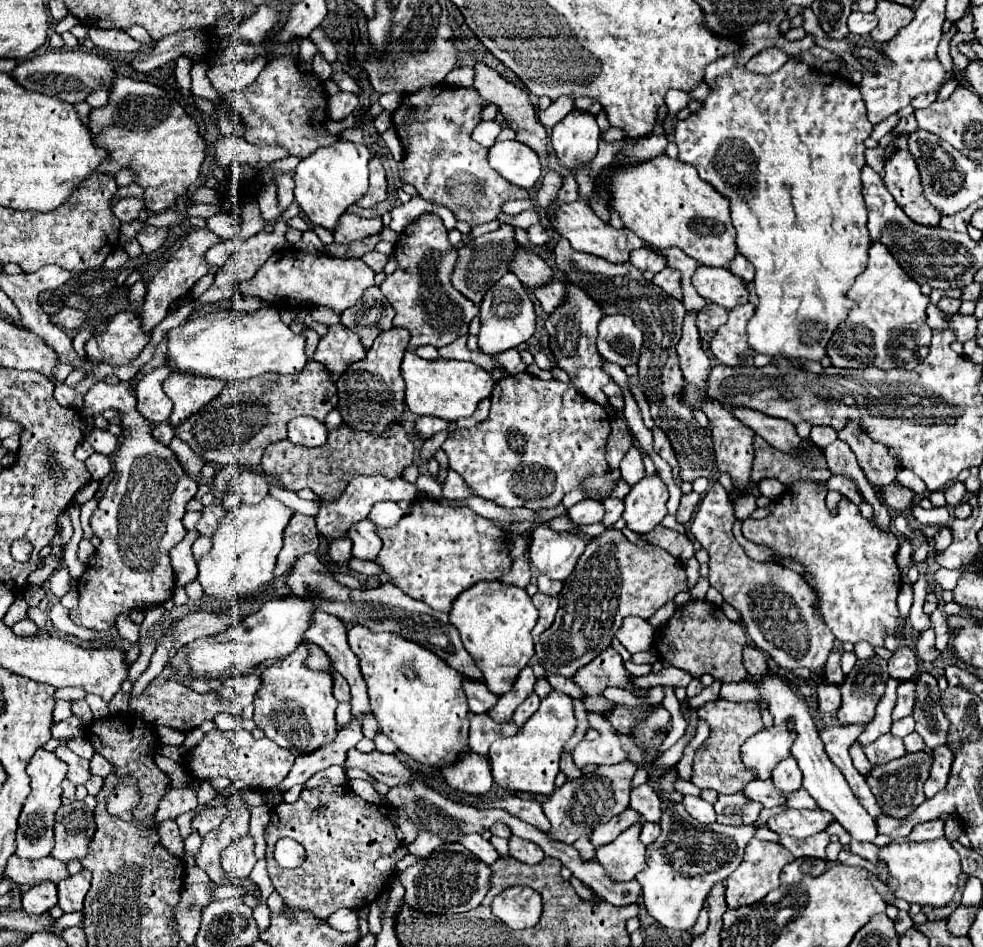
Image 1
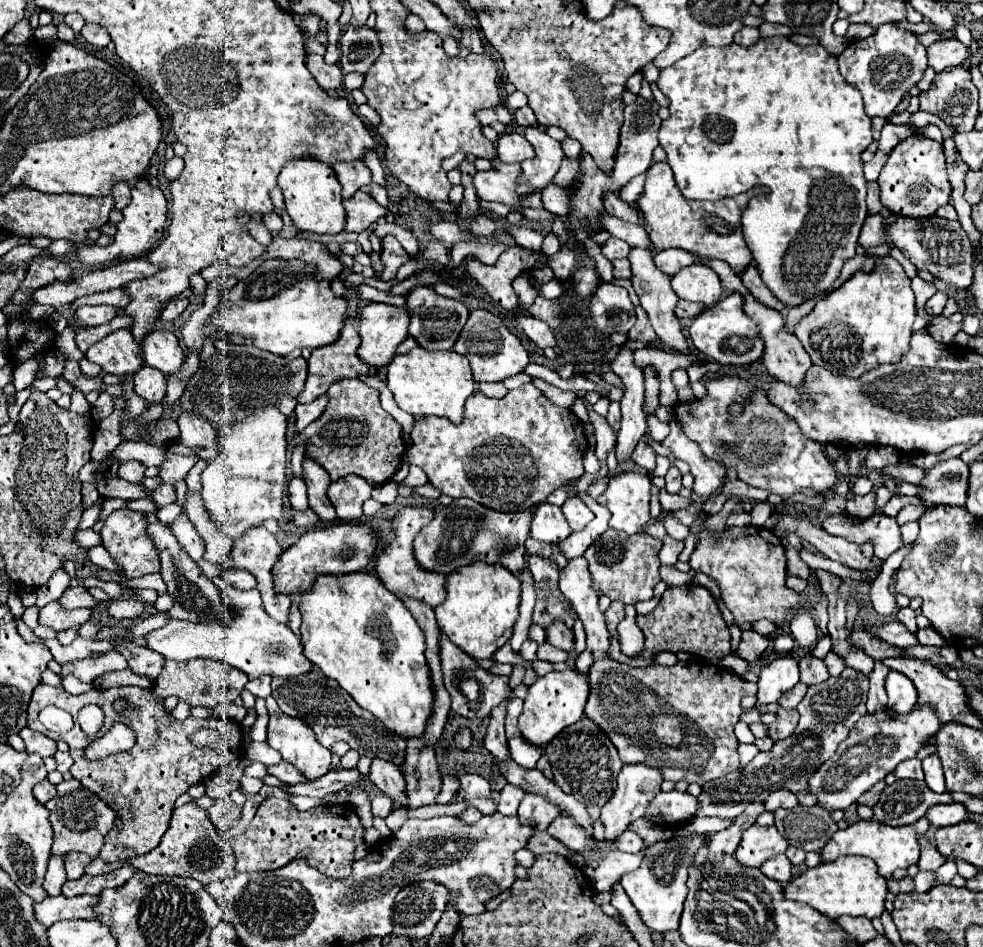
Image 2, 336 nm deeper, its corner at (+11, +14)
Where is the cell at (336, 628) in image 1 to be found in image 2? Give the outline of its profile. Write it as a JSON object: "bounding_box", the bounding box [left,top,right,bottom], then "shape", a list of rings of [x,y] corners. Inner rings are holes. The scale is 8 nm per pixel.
{"bounding_box":[369,757,407,807],"shape":[[[373,757],[371,769],[369,769],[369,779],[377,785],[377,789],[387,793],[393,801],[399,801],[403,807],[407,807],[405,779],[397,765],[393,765],[389,761],[381,761],[379,757]]]}

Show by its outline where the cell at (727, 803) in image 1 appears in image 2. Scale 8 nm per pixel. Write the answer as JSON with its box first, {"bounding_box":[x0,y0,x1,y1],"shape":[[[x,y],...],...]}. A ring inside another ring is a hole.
{"bounding_box":[697,667,869,817],"shape":[[[845,667],[839,677],[829,677],[827,681],[809,687],[805,699],[799,703],[797,711],[801,715],[799,725],[791,737],[785,737],[773,745],[771,751],[761,753],[757,759],[761,763],[753,767],[753,771],[741,771],[739,781],[733,787],[711,785],[703,787],[701,795],[697,797],[699,809],[697,817],[737,817],[745,811],[749,803],[763,803],[765,797],[773,789],[791,789],[803,805],[815,805],[815,797],[807,793],[807,779],[809,775],[825,763],[837,749],[837,745],[849,735],[849,729],[867,713],[865,701],[869,691],[869,677],[853,667]]]}

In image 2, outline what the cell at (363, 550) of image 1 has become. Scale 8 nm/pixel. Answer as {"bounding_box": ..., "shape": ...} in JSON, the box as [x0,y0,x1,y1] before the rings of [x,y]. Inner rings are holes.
{"bounding_box":[327,475,373,523],"shape":[[[349,475],[331,483],[327,495],[337,511],[337,517],[347,523],[355,523],[363,517],[361,505],[371,497],[371,489],[373,487],[369,487],[367,481],[361,481],[361,477]]]}

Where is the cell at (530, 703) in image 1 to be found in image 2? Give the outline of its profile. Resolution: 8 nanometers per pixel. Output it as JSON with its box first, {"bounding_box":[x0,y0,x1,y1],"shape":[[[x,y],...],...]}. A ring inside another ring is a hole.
{"bounding_box":[485,703,509,761],"shape":[[[505,703],[497,705],[497,709],[493,709],[493,713],[489,715],[489,727],[485,735],[485,747],[495,757],[495,761],[503,761],[505,757],[509,757],[503,721],[505,721]]]}

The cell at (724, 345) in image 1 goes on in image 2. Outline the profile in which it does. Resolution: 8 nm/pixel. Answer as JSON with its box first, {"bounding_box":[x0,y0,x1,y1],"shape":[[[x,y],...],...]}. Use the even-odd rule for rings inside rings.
{"bounding_box":[689,293,763,367],"shape":[[[731,293],[723,297],[717,305],[703,311],[689,327],[689,337],[699,353],[721,365],[739,367],[755,363],[763,355],[763,343],[757,335],[757,325],[743,313],[743,297],[739,293]]]}

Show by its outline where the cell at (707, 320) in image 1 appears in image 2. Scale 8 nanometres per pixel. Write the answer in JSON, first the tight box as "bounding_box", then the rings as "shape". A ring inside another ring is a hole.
{"bounding_box":[675,301,705,319],"shape":[[[679,301],[677,307],[675,307],[675,313],[677,313],[679,319],[693,319],[703,311],[705,311],[705,305],[697,305],[697,303],[691,303],[691,301]]]}

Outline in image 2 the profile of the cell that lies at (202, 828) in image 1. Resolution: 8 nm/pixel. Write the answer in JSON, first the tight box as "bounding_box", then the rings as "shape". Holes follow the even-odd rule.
{"bounding_box":[207,797,241,831],"shape":[[[223,797],[223,799],[215,799],[207,813],[219,831],[227,831],[239,821],[241,807],[237,803],[233,803],[229,797]]]}

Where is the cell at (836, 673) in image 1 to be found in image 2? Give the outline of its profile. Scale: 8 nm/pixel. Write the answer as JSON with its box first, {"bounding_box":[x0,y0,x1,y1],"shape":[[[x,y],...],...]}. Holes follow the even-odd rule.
{"bounding_box":[799,655,829,685],"shape":[[[807,655],[799,661],[799,671],[801,671],[801,681],[805,685],[817,685],[829,677],[829,671],[823,659],[817,659],[813,655]]]}

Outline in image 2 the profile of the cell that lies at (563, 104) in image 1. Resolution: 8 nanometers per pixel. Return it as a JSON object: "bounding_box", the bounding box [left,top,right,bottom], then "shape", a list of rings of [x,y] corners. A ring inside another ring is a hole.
{"bounding_box":[507,91,527,113],"shape":[[[515,91],[513,95],[507,97],[507,109],[509,109],[511,113],[515,113],[517,109],[521,109],[523,105],[527,105],[527,97],[525,97],[521,91]]]}

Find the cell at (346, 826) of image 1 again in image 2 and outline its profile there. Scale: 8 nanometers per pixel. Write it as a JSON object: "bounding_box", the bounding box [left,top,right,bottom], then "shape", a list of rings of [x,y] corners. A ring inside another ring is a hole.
{"bounding_box":[227,797,365,881],"shape":[[[269,797],[261,801],[253,821],[239,837],[227,837],[235,851],[239,871],[271,871],[279,869],[291,859],[305,857],[323,875],[343,881],[353,871],[353,853],[357,845],[365,843],[365,829],[348,805],[319,805],[309,811],[295,809],[287,799]]]}

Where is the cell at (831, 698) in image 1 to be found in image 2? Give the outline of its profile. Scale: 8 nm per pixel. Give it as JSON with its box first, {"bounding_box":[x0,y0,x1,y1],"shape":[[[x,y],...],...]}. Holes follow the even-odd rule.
{"bounding_box":[781,682,808,709],"shape":[[[802,682],[797,683],[791,691],[787,691],[783,697],[781,697],[781,707],[785,709],[795,709],[799,705],[799,701],[804,698],[808,690],[808,686]]]}

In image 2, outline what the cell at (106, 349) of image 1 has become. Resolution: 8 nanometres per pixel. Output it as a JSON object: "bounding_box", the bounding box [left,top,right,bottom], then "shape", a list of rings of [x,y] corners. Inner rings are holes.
{"bounding_box":[85,329,143,375],"shape":[[[117,329],[89,347],[85,357],[97,363],[105,373],[125,375],[141,369],[143,359],[139,357],[139,347],[133,341],[129,329]]]}

